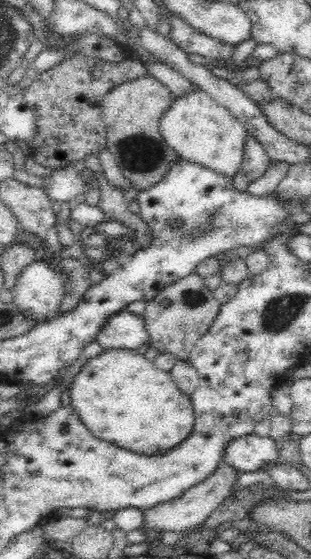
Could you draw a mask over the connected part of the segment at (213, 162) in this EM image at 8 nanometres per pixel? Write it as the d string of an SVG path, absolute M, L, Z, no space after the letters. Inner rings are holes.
M191 90L177 97L161 118L159 130L167 146L179 153L182 160L205 166L229 178L242 169L243 146L248 130L227 109L217 105L204 90Z

